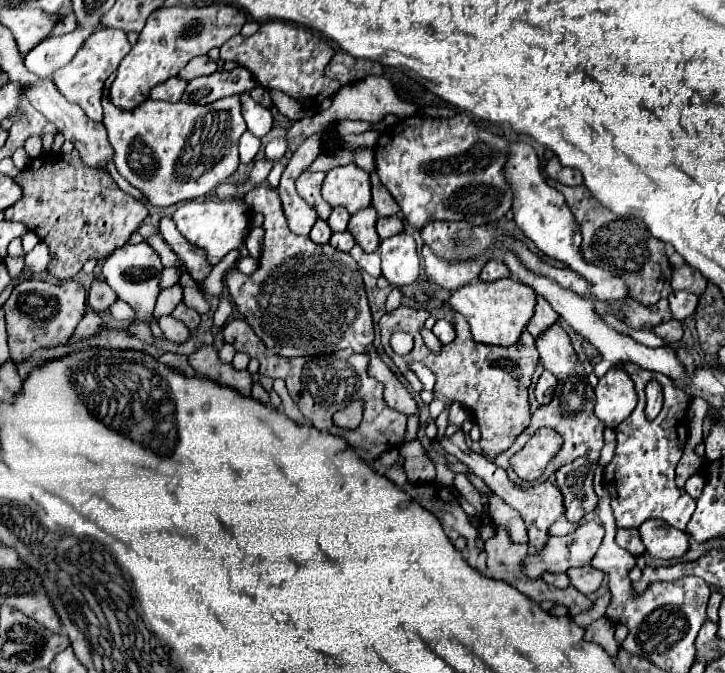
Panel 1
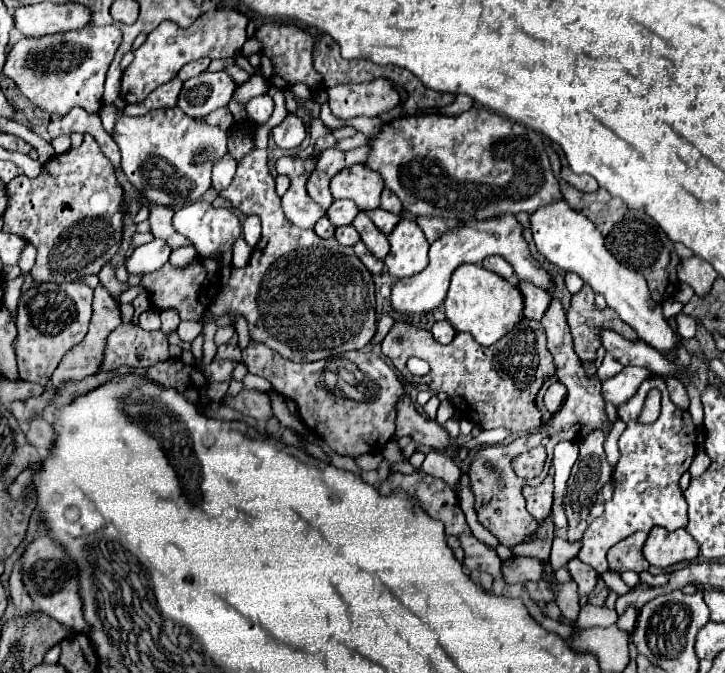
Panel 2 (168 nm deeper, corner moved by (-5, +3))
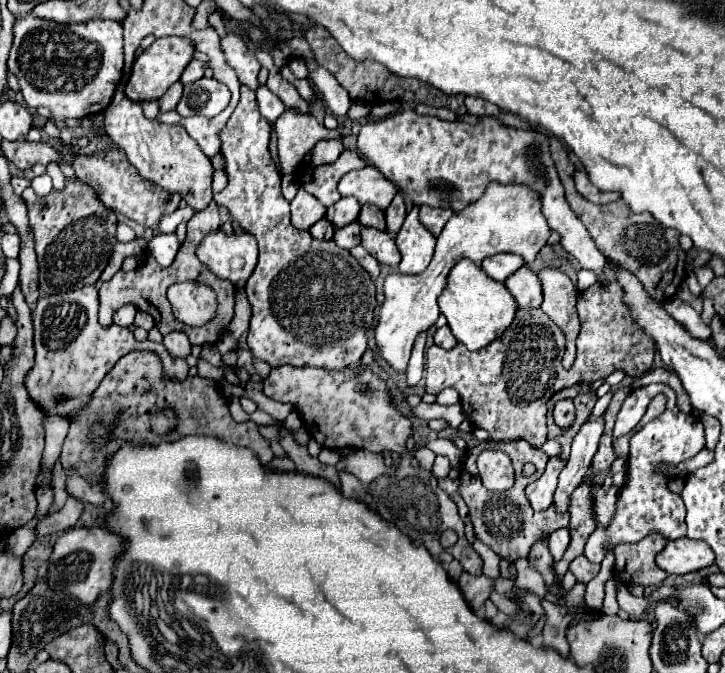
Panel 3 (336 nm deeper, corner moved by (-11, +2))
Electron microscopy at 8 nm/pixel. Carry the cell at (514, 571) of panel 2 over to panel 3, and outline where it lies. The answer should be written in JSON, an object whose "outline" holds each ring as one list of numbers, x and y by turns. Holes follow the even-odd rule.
{"outline":[[466,572,458,580,458,588,464,594,464,600,468,602,468,606,472,610,478,610,480,606,484,606,484,602,488,600,492,590,506,594,506,592,512,592,512,586,514,586,514,580,506,580,506,578,490,580,486,576,472,576]]}

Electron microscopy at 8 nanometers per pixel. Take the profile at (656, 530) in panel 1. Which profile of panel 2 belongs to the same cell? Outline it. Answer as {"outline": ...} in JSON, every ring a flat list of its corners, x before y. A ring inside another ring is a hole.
{"outline":[[654,527,644,543,644,557,650,565,670,567,680,561,696,559,698,543,686,529,666,531,664,527]]}

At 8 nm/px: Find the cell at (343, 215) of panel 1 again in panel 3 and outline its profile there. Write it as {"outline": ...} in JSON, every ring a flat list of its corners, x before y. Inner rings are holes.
{"outline":[[340,198,336,204,332,204,332,208,326,210,326,220,334,224,334,228,342,228,344,224,350,224,358,218,360,214,360,204,358,200,350,198]]}

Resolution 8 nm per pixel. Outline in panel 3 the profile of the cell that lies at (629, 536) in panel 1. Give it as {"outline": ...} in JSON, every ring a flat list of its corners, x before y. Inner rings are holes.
{"outline":[[654,532,636,544,618,544,614,548,614,576,624,584,662,584,668,578,668,574,654,564,654,558,658,552,664,550,666,542,668,540,664,540,664,536]]}

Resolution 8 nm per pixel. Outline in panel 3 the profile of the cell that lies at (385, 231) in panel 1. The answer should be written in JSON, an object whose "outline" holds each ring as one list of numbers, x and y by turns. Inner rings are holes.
{"outline":[[364,204,360,208,360,216,358,216,358,222,362,226,368,226,368,228,378,228,378,230,386,230,386,220,384,220,384,212,372,204]]}

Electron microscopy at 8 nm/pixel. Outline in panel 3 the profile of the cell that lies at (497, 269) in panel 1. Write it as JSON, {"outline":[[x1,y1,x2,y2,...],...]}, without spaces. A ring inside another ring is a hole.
{"outline":[[496,254,496,256,490,256,488,260,484,260,482,264,482,270,490,276,490,278,494,278,494,280,498,280,498,282,504,282,508,276,512,276,520,266,524,266,524,260,520,258,520,256,516,256,516,254]]}

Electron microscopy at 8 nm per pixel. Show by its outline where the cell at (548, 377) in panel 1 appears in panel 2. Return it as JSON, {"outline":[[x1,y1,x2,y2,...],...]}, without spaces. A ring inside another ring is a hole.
{"outline":[[560,381,552,383,552,385,548,387,546,395,544,395,544,405,546,405,546,409,548,409,550,413,556,413,556,411,562,407,564,397,566,397,566,387,564,387]]}

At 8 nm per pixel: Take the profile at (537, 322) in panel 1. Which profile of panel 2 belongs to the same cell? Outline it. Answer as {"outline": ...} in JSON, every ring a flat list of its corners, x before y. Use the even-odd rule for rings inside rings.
{"outline":[[520,281,518,283,522,295,524,295,524,317,532,319,532,321,540,321,542,315,546,313,546,309,552,303,552,297,548,291,542,291,540,287,528,283,528,281]]}

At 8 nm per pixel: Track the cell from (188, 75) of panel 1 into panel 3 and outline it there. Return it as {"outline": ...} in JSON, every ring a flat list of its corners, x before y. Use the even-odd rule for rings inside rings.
{"outline":[[192,60,192,64,188,64,188,68,182,72,180,82,182,82,182,84,188,84,188,82,196,82,196,80,200,80,200,78,204,76,204,68,206,68,204,62,200,62,200,60]]}

